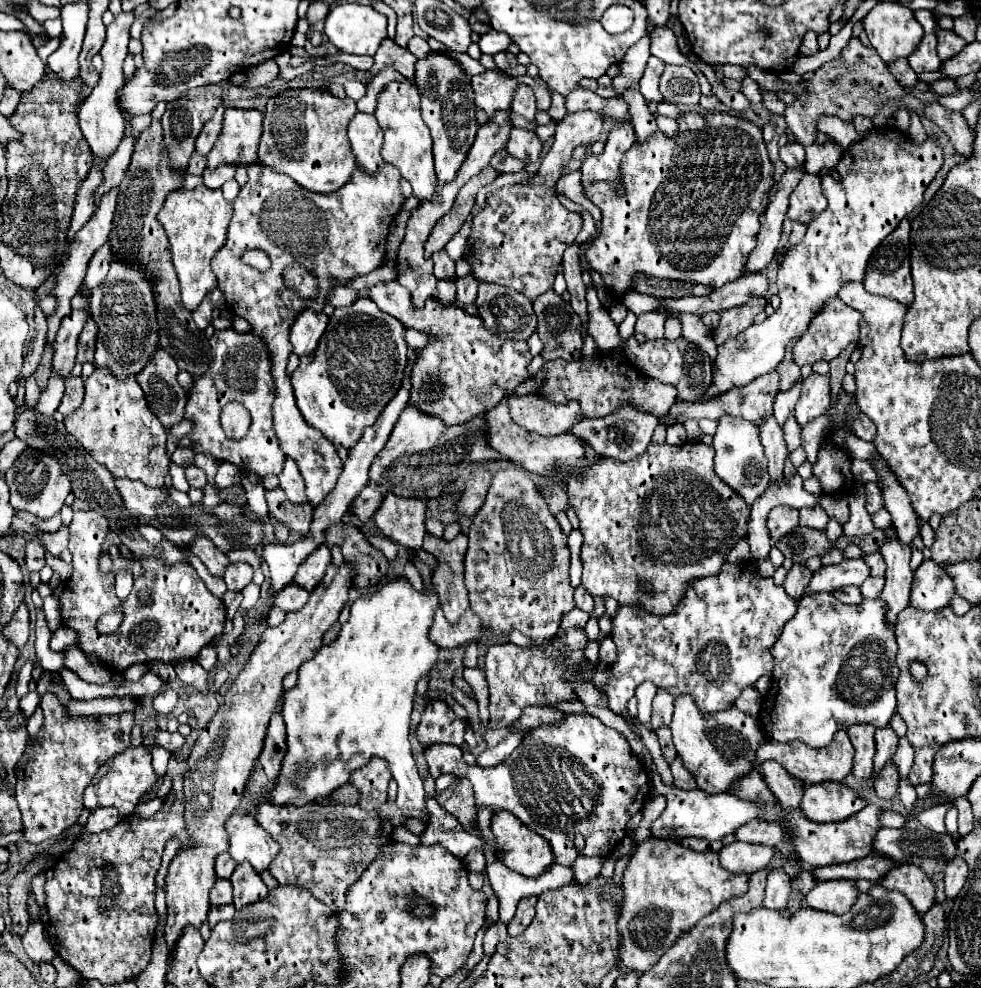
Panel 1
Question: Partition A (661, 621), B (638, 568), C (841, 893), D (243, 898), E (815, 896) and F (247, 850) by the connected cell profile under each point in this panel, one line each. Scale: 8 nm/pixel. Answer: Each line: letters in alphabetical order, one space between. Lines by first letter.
A
B
C E
D
F

